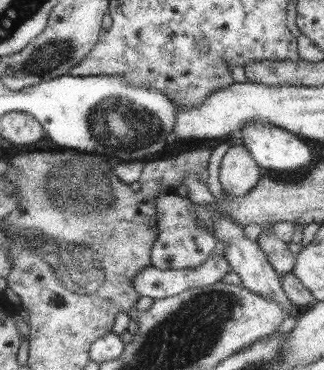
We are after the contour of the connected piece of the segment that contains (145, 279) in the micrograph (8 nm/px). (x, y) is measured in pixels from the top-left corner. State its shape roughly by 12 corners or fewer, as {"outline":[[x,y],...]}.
{"outline":[[223,255],[197,267],[137,275],[142,302],[213,286],[230,271]]}

